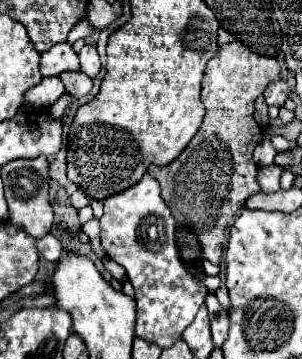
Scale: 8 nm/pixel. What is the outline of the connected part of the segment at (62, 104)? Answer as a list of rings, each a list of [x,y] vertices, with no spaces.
[[[66,93],[62,99],[58,99],[58,101],[50,107],[48,117],[50,117],[50,119],[60,119],[60,117],[62,117],[62,113],[64,113],[64,109],[68,107],[68,103],[70,103],[70,95]]]

